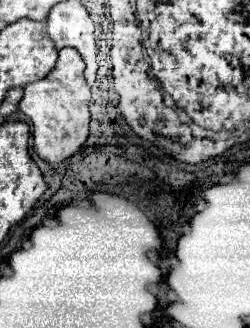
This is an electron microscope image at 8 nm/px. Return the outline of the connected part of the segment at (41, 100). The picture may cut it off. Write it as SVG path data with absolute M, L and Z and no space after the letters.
M72 47L58 51L56 67L40 81L24 87L24 97L18 109L30 119L34 131L34 151L48 163L58 163L72 157L88 137L88 103L90 87L84 81L84 61Z

